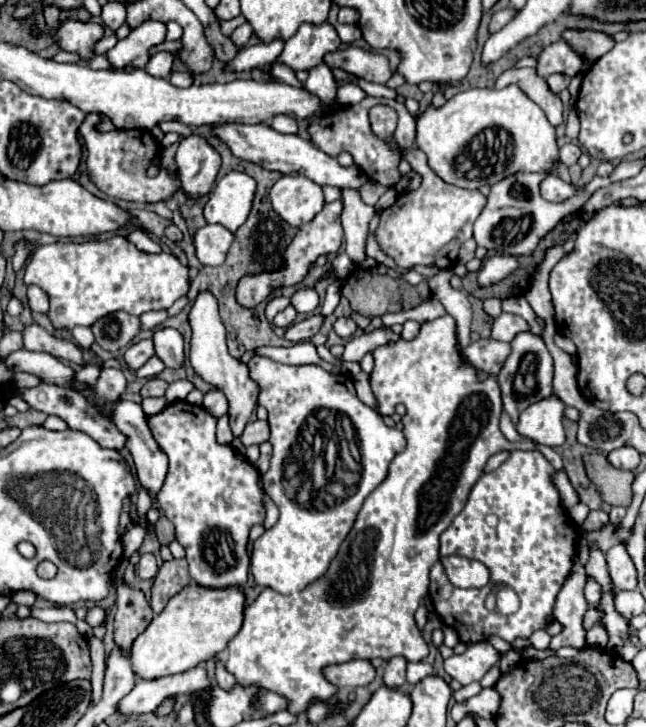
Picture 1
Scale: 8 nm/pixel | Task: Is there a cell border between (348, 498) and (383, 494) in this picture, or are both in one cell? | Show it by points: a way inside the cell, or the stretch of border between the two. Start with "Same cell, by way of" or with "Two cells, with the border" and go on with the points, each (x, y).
Two cells, with the border (353, 526), (353, 522), (356, 522), (357, 514), (360, 512), (366, 497), (388, 476), (389, 468)

